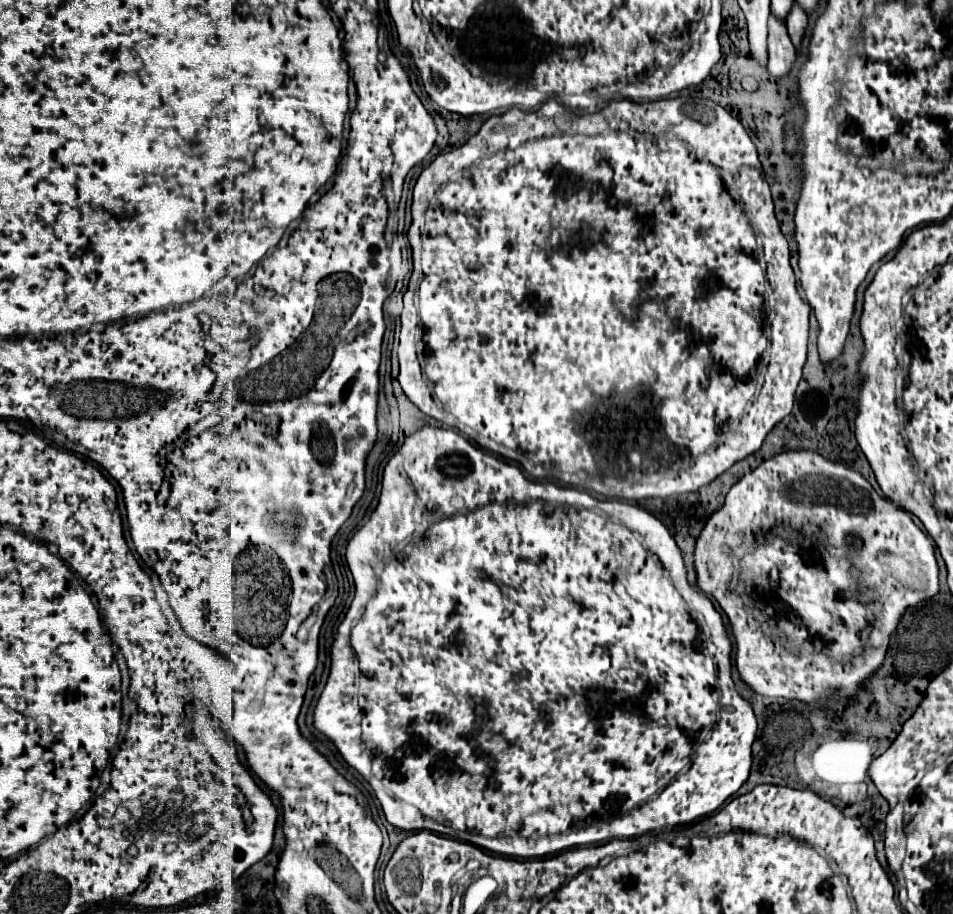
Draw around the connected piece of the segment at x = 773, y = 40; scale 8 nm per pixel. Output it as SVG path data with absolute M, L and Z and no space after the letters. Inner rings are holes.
M769 18L769 74L775 78L775 80L781 80L785 78L793 64L795 64L795 48L789 40L789 34L787 34L787 28L783 26L783 22L779 22L777 18Z

